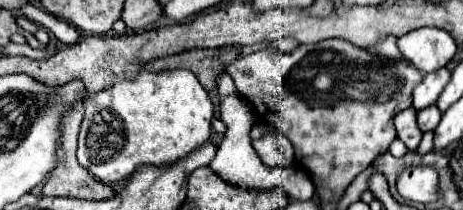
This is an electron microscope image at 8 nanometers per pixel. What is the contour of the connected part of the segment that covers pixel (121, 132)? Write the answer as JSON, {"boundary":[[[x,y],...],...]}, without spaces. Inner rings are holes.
{"boundary":[[[185,70],[173,72],[139,72],[135,80],[117,80],[115,86],[105,88],[93,94],[85,102],[85,118],[81,122],[79,132],[79,164],[99,182],[113,184],[119,180],[127,180],[141,166],[171,166],[185,158],[189,152],[203,146],[211,136],[211,120],[213,120],[213,102],[209,94],[201,88],[197,76]]]}

